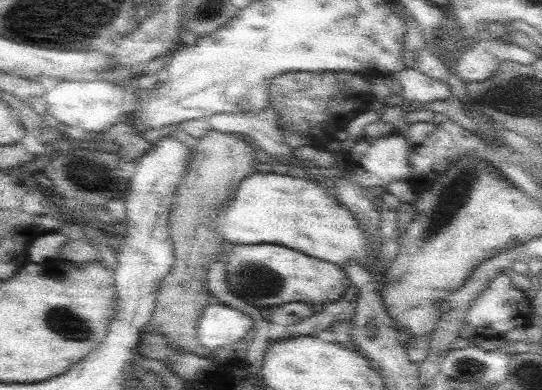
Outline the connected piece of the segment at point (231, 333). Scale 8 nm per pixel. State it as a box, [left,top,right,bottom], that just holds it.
[197,300,255,352]

